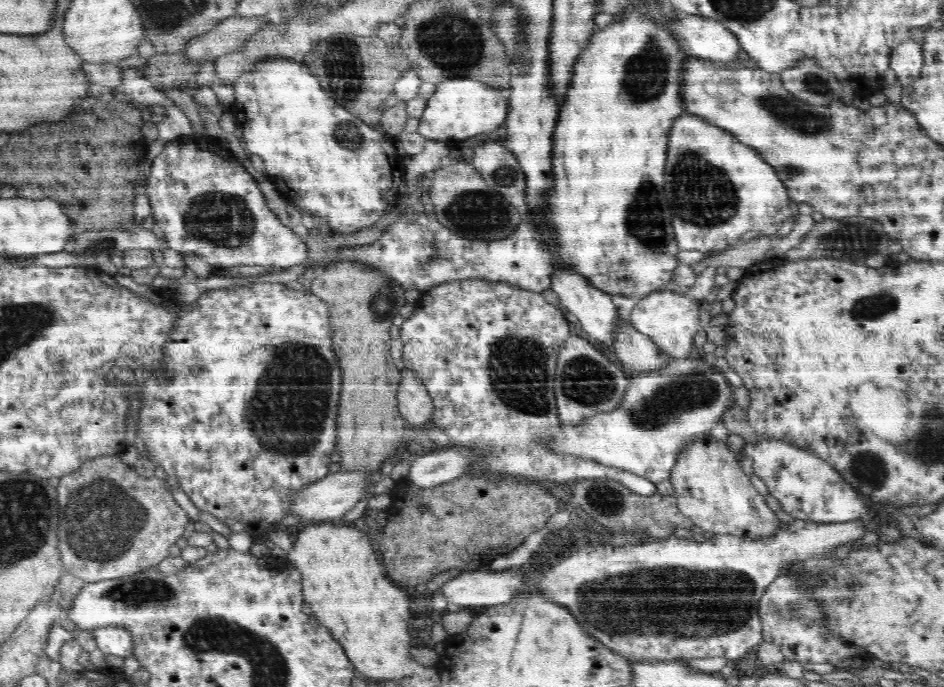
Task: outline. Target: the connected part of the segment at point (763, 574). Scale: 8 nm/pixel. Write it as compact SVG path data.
M796 518L778 529L776 534L760 539L720 535L702 543L672 535L666 540L618 548L591 542L572 550L560 563L554 562L543 569L528 566L504 572L464 572L454 580L448 580L442 592L448 603L479 610L509 604L523 593L536 591L550 603L567 608L588 635L623 656L631 665L713 657L733 662L744 658L753 646L765 641L759 603L773 580L787 574L787 569L793 563L834 556L837 546L854 544L864 537L866 529L865 522L858 518L842 523L818 523Z

